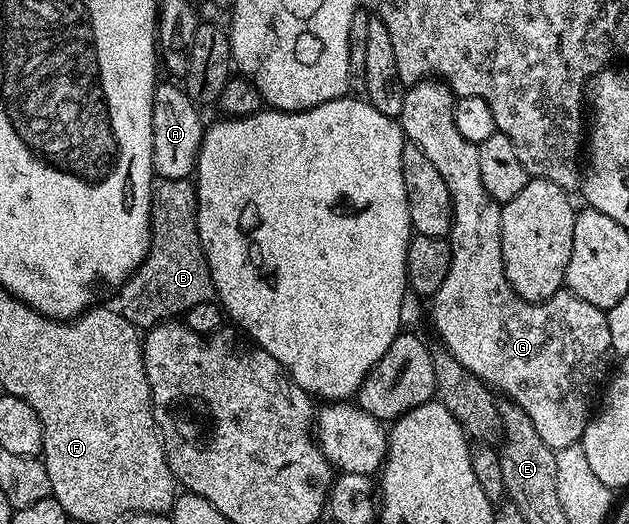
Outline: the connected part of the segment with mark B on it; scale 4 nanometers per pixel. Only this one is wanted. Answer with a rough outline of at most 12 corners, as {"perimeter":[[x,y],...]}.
{"perimeter":[[194,181],[151,187],[151,243],[117,309],[150,328],[215,298]]}

